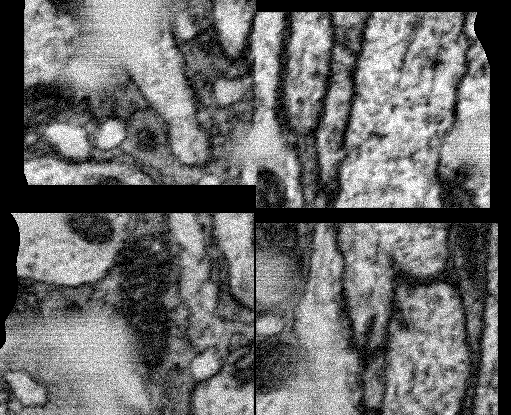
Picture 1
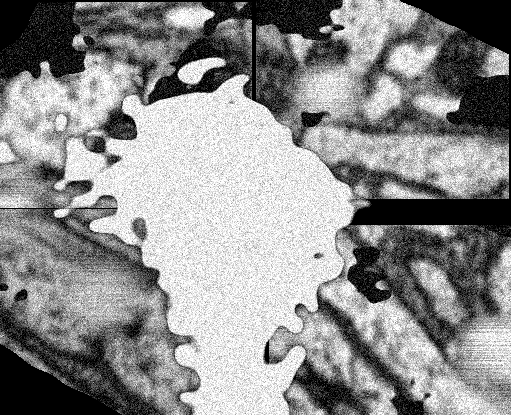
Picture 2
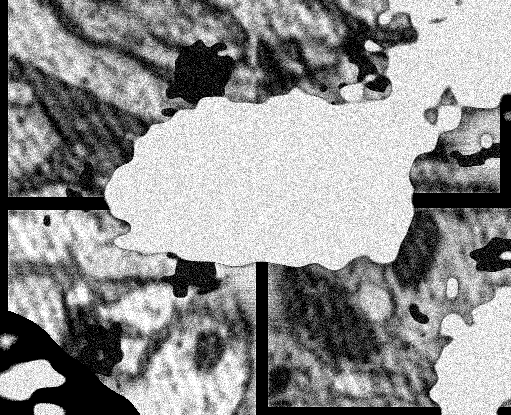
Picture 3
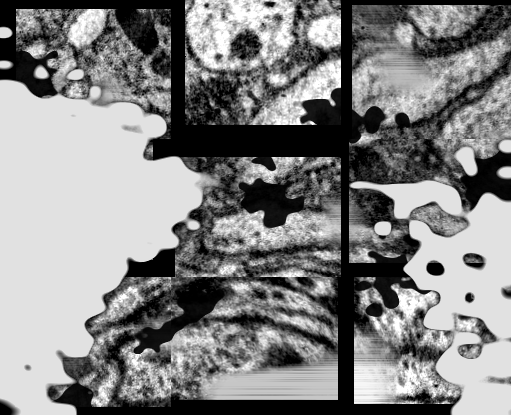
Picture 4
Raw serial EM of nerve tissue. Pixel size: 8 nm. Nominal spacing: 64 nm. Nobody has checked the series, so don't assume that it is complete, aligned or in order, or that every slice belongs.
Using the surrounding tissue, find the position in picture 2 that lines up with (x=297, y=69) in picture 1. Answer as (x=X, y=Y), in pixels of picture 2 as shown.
(x=355, y=361)

